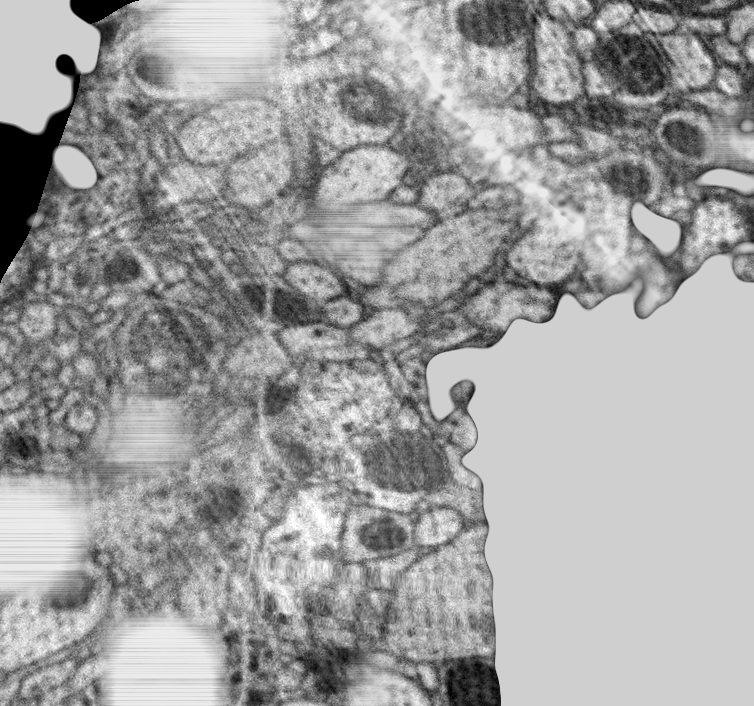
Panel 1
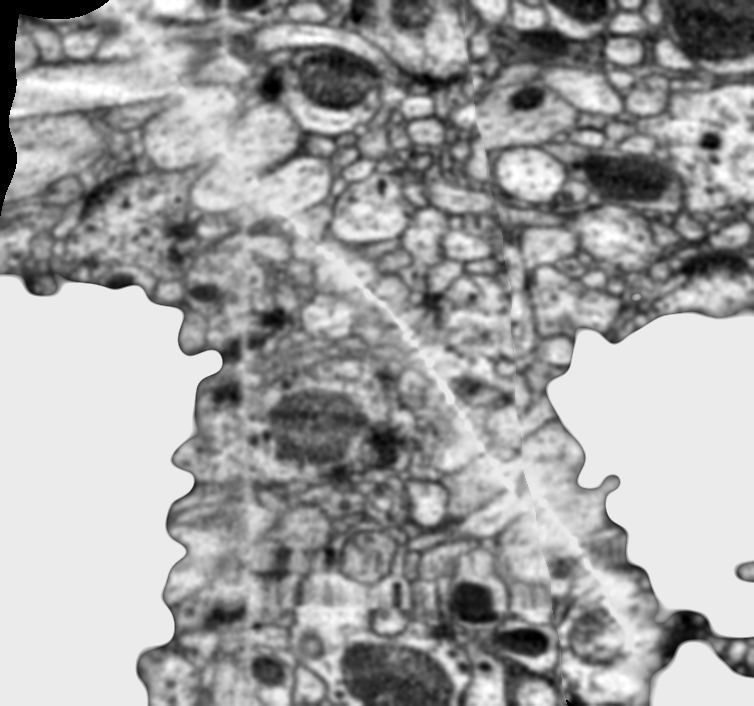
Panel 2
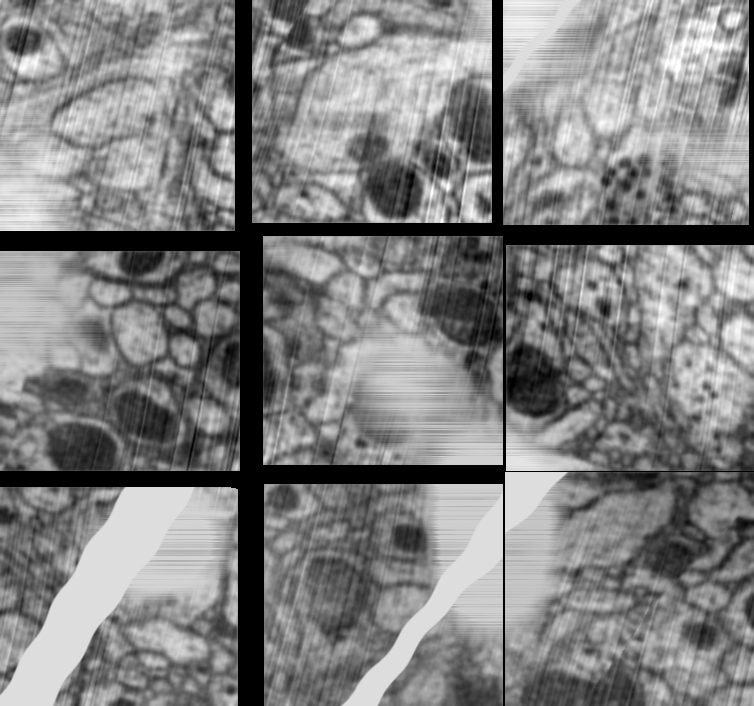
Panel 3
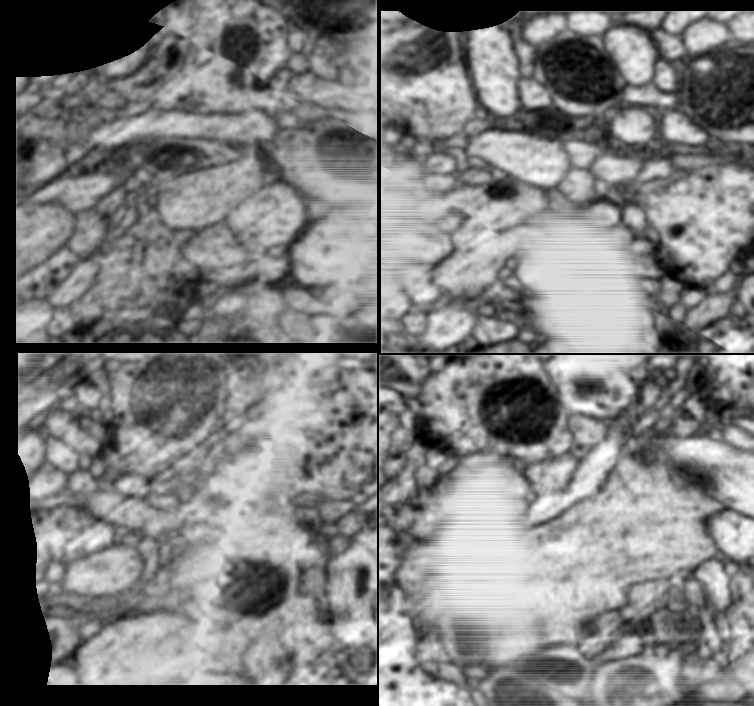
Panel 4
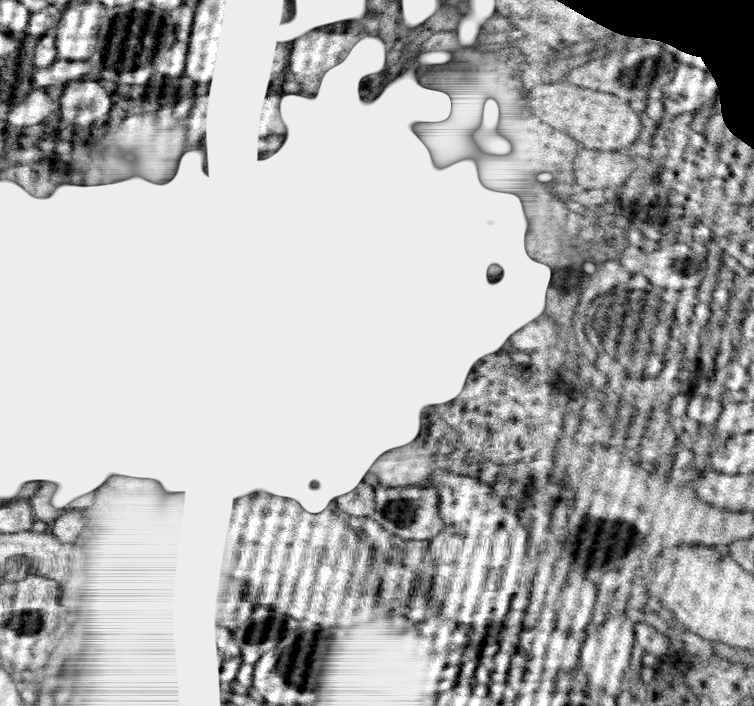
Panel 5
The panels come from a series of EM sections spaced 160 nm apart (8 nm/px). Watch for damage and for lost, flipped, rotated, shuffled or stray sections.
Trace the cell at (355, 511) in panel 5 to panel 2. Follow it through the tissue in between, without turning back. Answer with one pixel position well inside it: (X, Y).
(428, 502)

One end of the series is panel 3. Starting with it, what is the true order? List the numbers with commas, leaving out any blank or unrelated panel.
3, 1, 5, 4, 2

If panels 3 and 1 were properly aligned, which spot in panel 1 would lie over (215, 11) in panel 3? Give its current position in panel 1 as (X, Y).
(337, 26)

